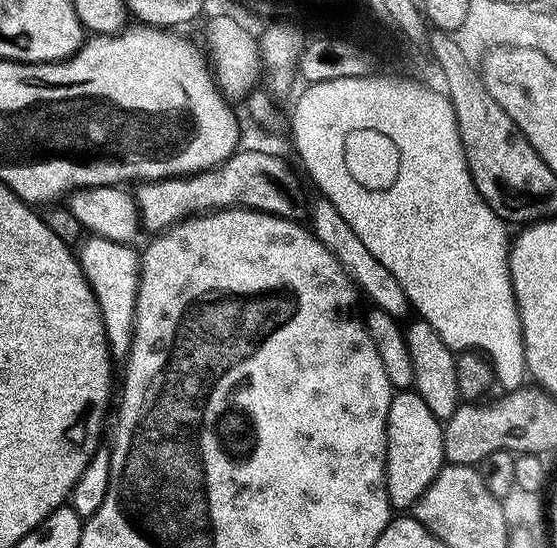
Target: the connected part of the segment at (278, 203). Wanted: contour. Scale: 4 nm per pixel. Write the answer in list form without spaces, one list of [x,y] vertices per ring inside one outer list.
[[[239,148],[227,161],[214,169],[205,169],[203,173],[192,173],[188,177],[166,177],[163,181],[144,181],[137,186],[136,198],[138,213],[141,217],[141,228],[151,229],[157,235],[195,215],[209,213],[220,209],[254,209],[258,213],[271,213],[277,217],[286,217],[290,221],[305,222],[308,217],[308,200],[306,189],[294,169],[282,157],[274,153],[265,153],[262,149]]]

